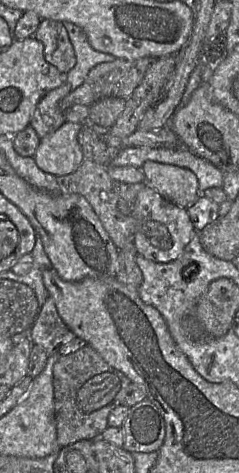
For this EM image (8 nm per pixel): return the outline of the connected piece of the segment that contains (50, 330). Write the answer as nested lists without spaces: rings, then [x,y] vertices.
[[[51,296],[45,300],[28,332],[29,339],[41,346],[50,356],[57,353],[61,345],[76,338],[60,318]]]

